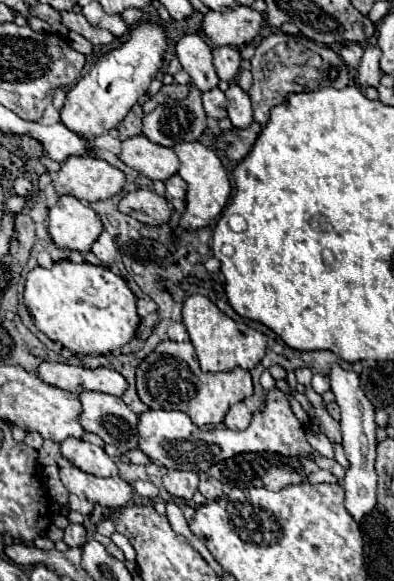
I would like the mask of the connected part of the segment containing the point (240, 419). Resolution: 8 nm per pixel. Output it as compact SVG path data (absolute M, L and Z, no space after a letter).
M245 403L231 405L231 409L229 409L227 417L225 417L225 425L231 431L235 431L235 429L247 429L249 427L249 421L251 421L251 413L245 407Z

